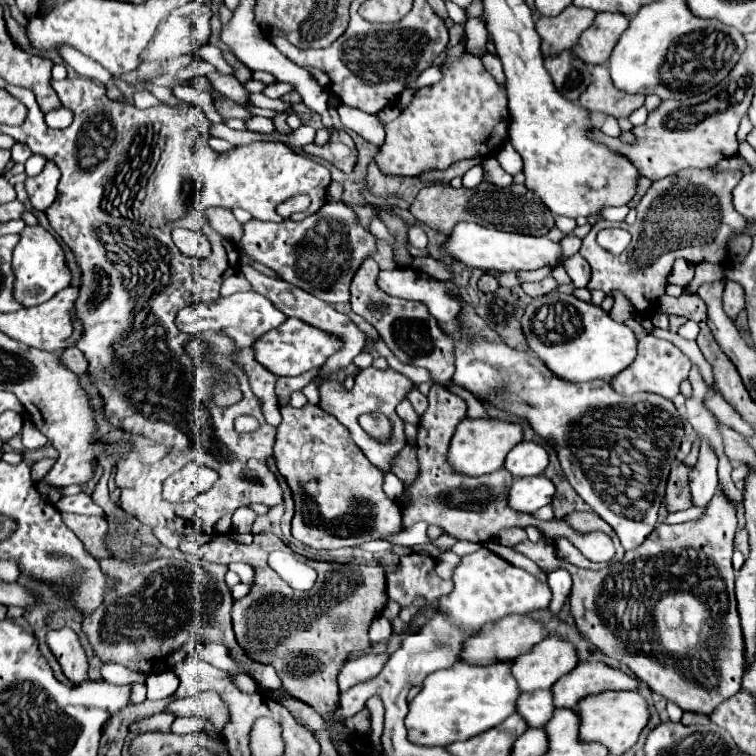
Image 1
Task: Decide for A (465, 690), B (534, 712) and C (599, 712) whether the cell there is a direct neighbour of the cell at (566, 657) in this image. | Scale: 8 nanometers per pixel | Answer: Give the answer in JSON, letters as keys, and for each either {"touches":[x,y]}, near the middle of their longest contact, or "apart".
{"A":{"touches":[514,678]},"B":{"touches":[535,690]},"C":"apart"}

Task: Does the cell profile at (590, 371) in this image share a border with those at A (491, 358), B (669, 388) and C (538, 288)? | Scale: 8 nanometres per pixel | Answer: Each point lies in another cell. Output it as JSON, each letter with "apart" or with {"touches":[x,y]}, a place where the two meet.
{"A":{"touches":[562,378]},"B":{"touches":[629,363]},"C":{"touches":[543,294]}}

